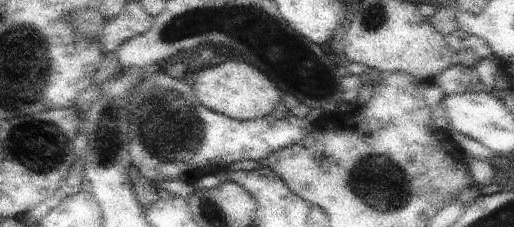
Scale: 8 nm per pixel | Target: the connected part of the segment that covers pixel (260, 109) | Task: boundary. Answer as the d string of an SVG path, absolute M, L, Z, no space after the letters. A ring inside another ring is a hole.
M224 60L222 64L196 70L192 86L198 100L213 112L238 121L260 119L271 115L281 102L281 91L264 72L244 60Z

